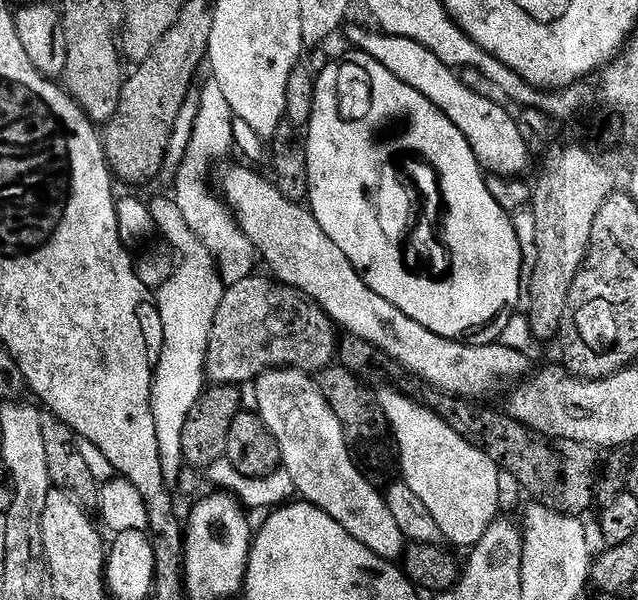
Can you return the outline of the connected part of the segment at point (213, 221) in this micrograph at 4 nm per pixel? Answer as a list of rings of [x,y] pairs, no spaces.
[[[206,79],[206,82],[200,85],[200,111],[196,114],[196,131],[192,131],[192,143],[188,143],[188,151],[176,179],[172,182],[172,198],[180,207],[180,212],[184,217],[184,222],[193,231],[198,244],[205,247],[210,257],[213,258],[215,268],[222,277],[223,284],[227,286],[235,285],[240,280],[251,276],[254,272],[254,261],[256,265],[256,254],[252,243],[241,227],[238,226],[238,220],[230,212],[230,208],[225,200],[217,192],[210,190],[210,185],[206,180],[210,177],[210,168],[214,165],[217,157],[226,157],[235,148],[233,139],[233,121],[234,112],[228,107],[228,99],[224,96],[224,91],[220,88],[220,83],[212,79]]]

